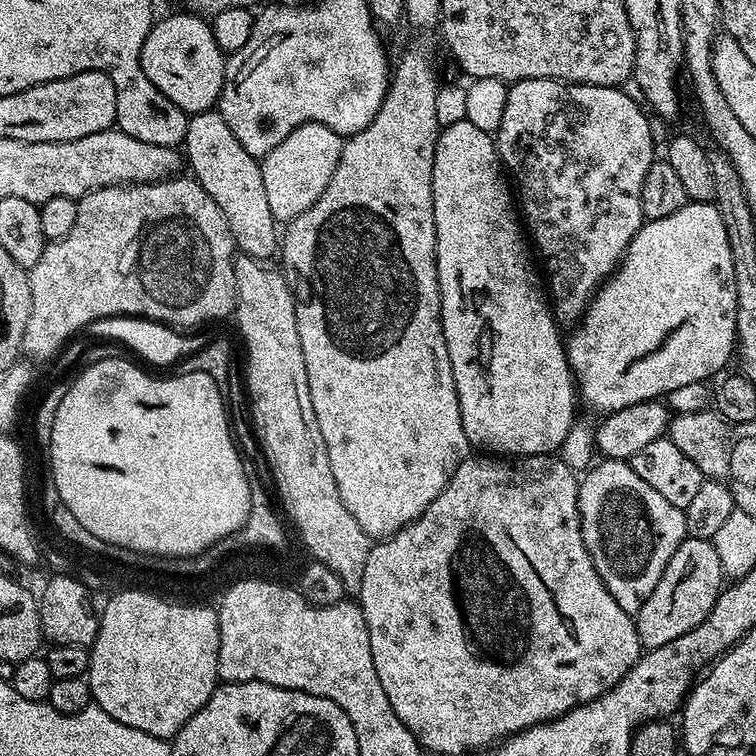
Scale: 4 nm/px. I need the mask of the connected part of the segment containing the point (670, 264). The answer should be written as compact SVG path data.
M689 202L682 206L682 210L678 210L674 214L666 214L666 218L658 218L657 220L645 219L644 224L638 230L638 234L634 234L634 238L630 242L627 252L624 254L624 259L620 261L620 267L608 277L607 280L601 284L599 290L593 296L591 302L588 303L588 308L584 315L580 317L578 323L571 329L572 332L567 333L566 347L568 349L568 365L572 367L572 375L576 378L576 387L578 389L578 396L581 401L588 403L587 407L597 414L607 414L610 412L617 412L626 406L634 406L643 400L658 400L666 398L670 393L680 386L687 386L691 383L705 383L709 378L707 376L719 377L725 371L724 367L728 364L728 359L733 359L736 351L736 287L734 286L734 258L730 254L730 241L726 238L726 222L722 222L722 214L718 214L715 203L698 204Z

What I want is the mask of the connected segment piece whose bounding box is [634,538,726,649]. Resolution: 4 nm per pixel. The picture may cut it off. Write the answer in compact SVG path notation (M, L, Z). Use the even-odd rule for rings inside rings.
M684 539L674 550L674 558L666 562L658 586L654 586L650 598L634 614L641 645L645 649L666 646L666 642L674 642L674 638L682 638L682 634L694 630L708 617L725 584L722 562L713 541Z

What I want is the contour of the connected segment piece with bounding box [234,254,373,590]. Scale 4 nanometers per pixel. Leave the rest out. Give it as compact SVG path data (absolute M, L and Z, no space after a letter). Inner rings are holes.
M243 254L235 257L234 278L236 279L236 306L234 321L240 327L240 336L244 339L244 348L248 351L248 396L252 399L252 428L260 439L260 448L264 451L264 460L268 463L268 472L276 483L276 492L280 495L283 515L292 519L302 543L317 564L330 566L338 578L342 578L345 589L359 589L362 582L362 570L366 570L366 558L370 554L373 541L354 522L354 514L346 510L330 470L330 454L326 442L322 442L322 430L318 430L318 418L310 402L310 382L306 378L306 358L302 358L302 342L298 342L298 322L296 321L296 303L292 292L284 280L279 267L271 268L271 263L256 260Z

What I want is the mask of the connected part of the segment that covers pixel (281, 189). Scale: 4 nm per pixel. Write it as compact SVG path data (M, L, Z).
M303 124L286 134L274 150L263 156L260 165L270 214L274 214L278 222L287 222L298 218L302 210L310 210L310 206L322 198L322 190L326 190L343 149L342 137L324 124Z

